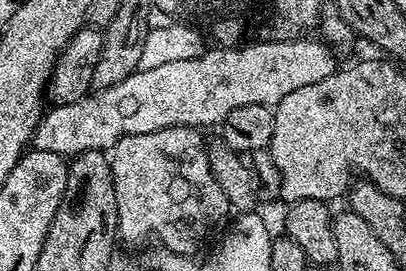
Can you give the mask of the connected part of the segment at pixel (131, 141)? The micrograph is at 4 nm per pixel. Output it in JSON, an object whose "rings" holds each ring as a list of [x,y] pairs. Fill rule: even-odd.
{"rings":[[[180,125],[179,127],[171,127],[163,131],[151,131],[147,135],[127,135],[120,137],[116,145],[111,150],[111,162],[113,168],[113,179],[115,187],[115,199],[118,201],[117,211],[117,231],[122,242],[124,241],[141,241],[148,233],[157,233],[156,239],[162,246],[170,249],[170,251],[180,254],[193,255],[195,251],[208,239],[213,233],[213,228],[224,219],[228,218],[231,213],[231,208],[227,198],[219,183],[215,181],[215,176],[212,175],[211,163],[209,162],[209,150],[207,148],[207,141],[200,137],[196,128],[188,125]]]}

